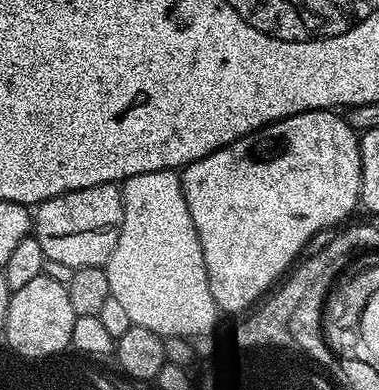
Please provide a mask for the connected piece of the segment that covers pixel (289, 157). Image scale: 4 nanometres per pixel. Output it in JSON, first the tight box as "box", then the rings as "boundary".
{"box":[182,110,362,313],"boundary":[[[335,110],[303,111],[297,115],[280,119],[276,123],[268,123],[264,127],[259,127],[257,131],[251,131],[249,135],[243,135],[238,141],[234,141],[198,161],[189,163],[187,167],[183,168],[182,178],[184,180],[186,205],[190,209],[190,217],[194,217],[194,229],[198,229],[198,241],[202,241],[202,253],[206,257],[206,277],[210,277],[210,293],[214,293],[214,301],[221,312],[242,311],[240,313],[244,313],[253,305],[259,304],[285,278],[289,268],[301,258],[300,250],[323,227],[333,226],[332,228],[335,228],[337,225],[343,224],[345,222],[343,219],[355,207],[358,207],[360,203],[360,182],[362,181],[360,135],[349,125],[347,118]]]}

